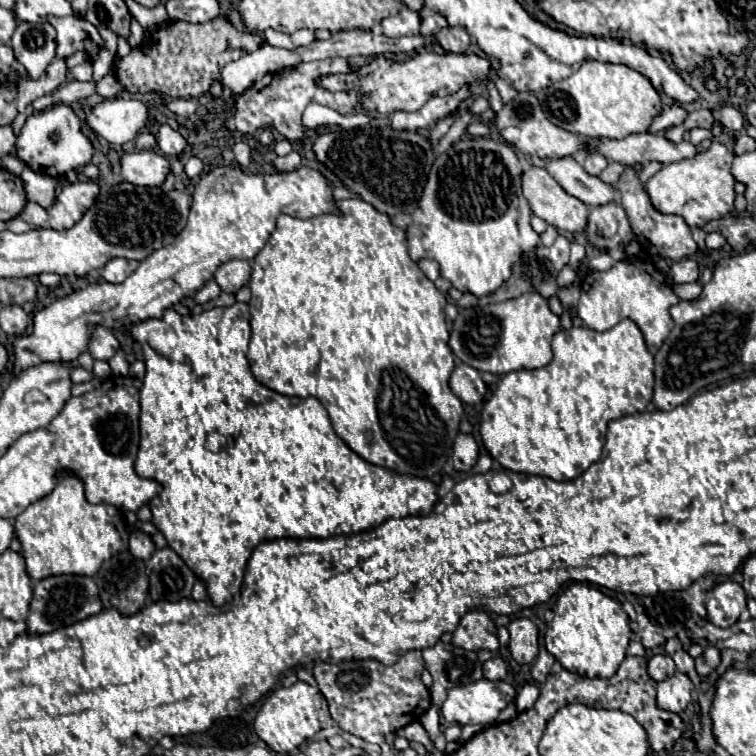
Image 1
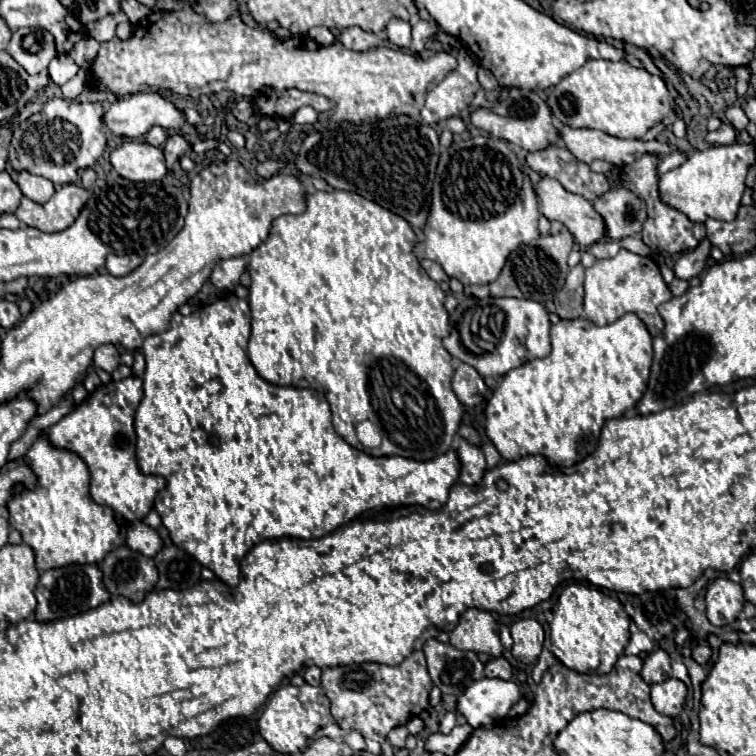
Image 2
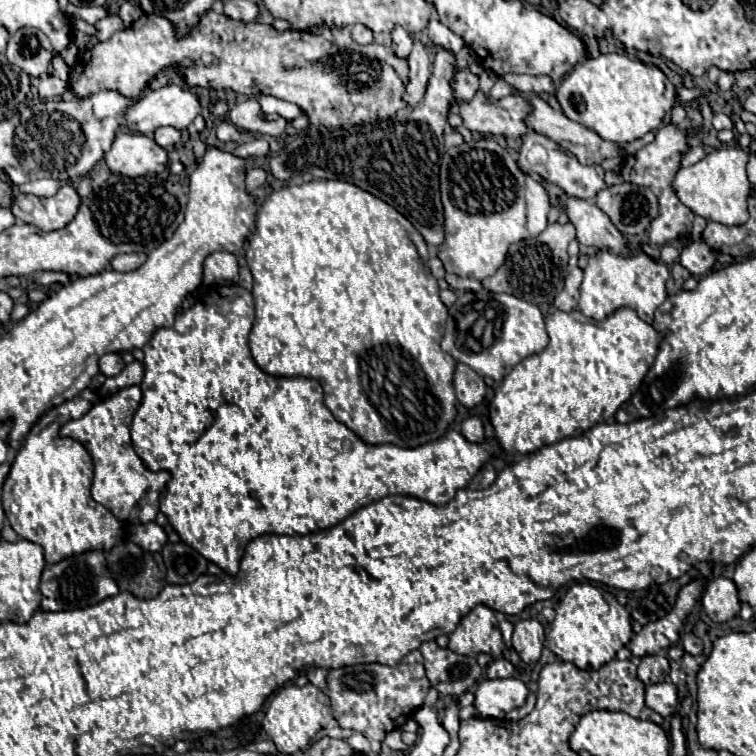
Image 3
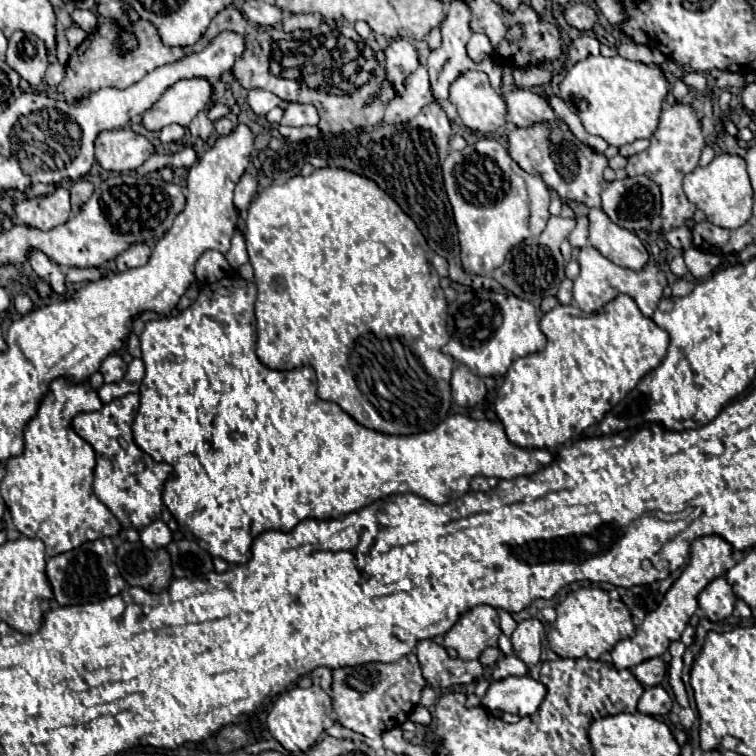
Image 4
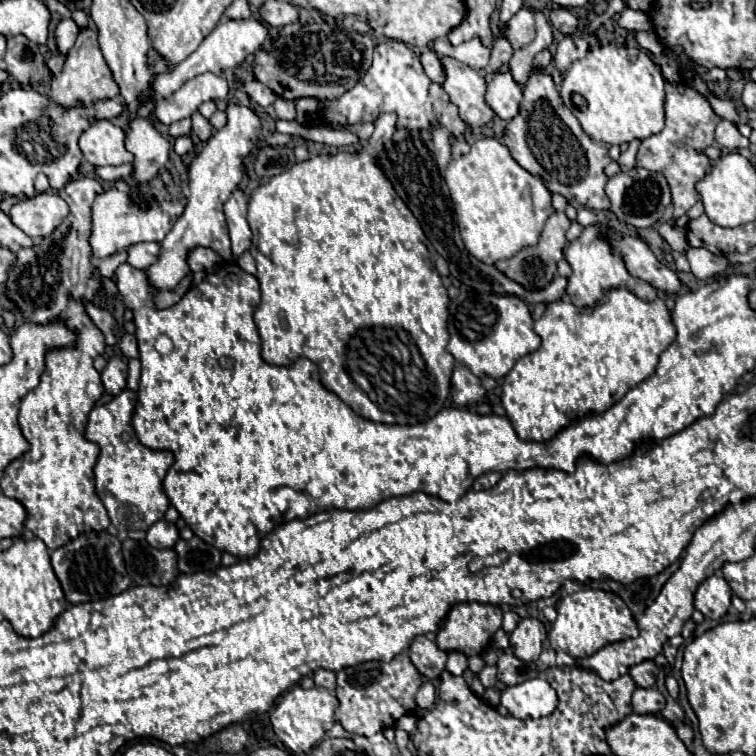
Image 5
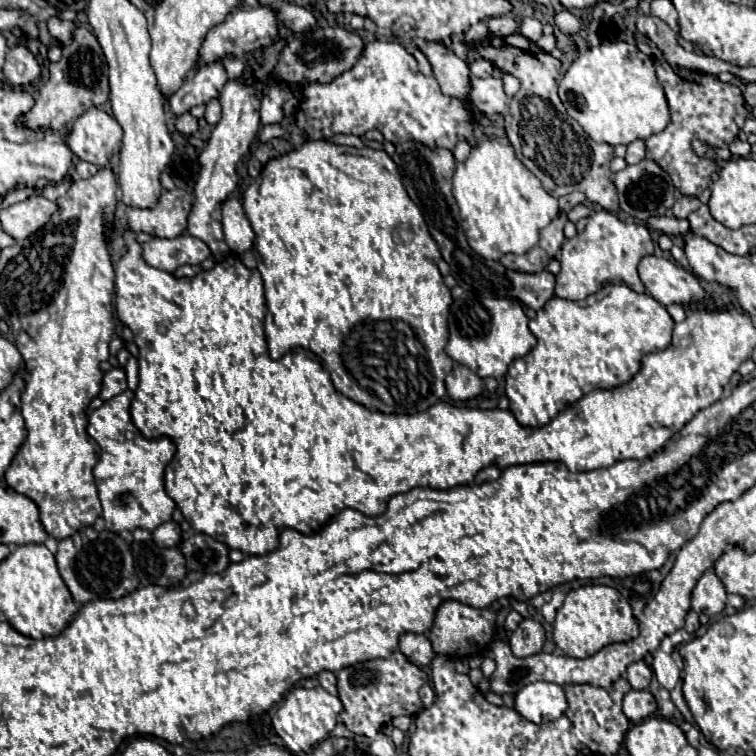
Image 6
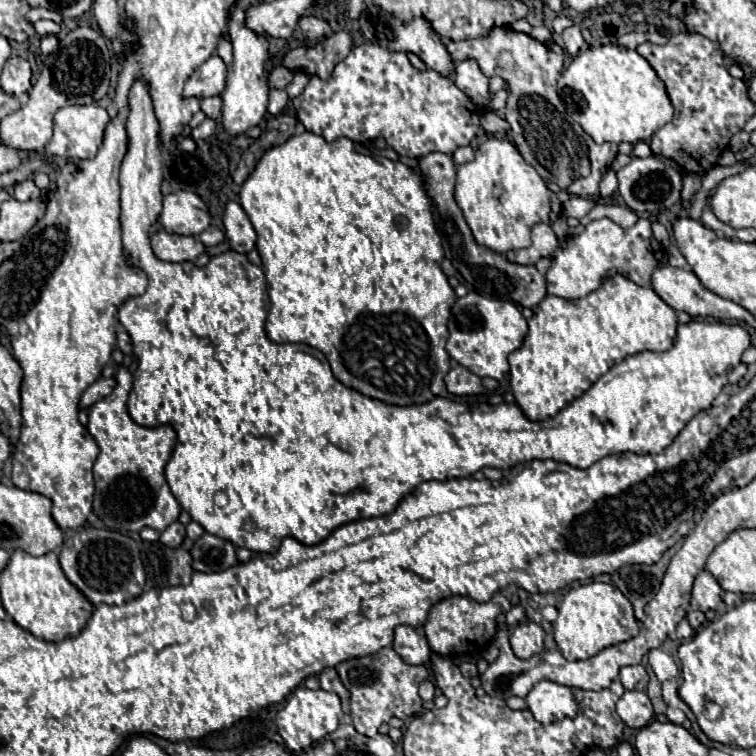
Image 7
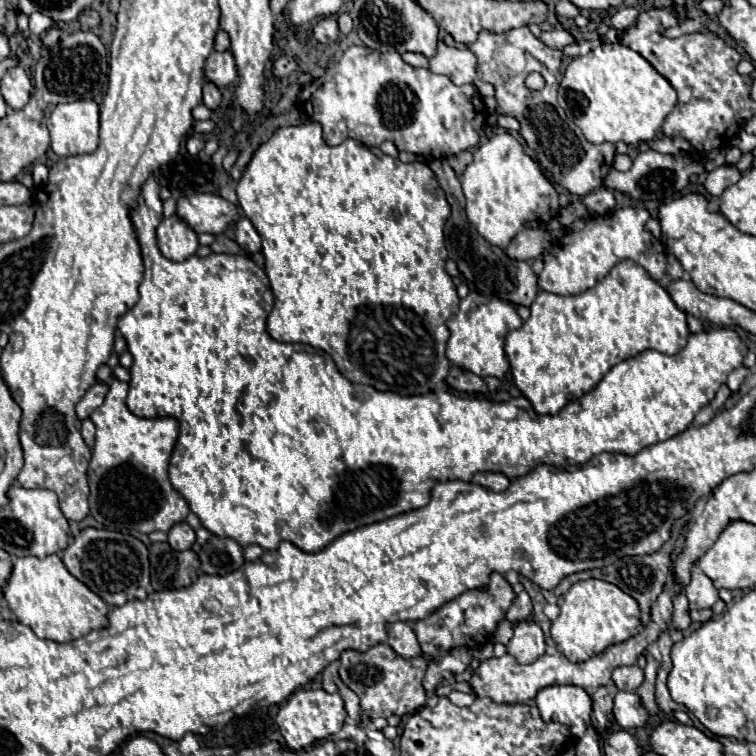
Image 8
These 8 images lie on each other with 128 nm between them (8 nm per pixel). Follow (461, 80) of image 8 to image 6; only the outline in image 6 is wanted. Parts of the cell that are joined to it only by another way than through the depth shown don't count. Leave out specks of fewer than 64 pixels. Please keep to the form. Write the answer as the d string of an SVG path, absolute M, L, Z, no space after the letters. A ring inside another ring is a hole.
M470 76L470 102L484 114L502 114L506 110L508 96L502 90L502 80L498 78L476 78Z

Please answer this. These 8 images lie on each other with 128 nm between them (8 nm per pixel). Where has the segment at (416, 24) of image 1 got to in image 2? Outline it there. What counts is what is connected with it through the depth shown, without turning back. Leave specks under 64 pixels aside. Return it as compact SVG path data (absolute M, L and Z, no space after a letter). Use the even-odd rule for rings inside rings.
M390 20L386 32L388 32L388 40L394 46L400 46L400 48L408 48L410 46L410 24L408 22Z

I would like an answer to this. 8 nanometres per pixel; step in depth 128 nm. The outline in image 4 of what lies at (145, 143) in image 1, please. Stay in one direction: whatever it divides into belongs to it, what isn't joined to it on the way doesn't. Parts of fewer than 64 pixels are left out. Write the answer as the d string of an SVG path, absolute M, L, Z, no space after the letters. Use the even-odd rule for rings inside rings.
M170 124L170 126L166 126L166 128L160 130L160 140L162 140L164 144L168 144L168 142L178 142L178 140L182 140L184 132L186 132L184 126L180 126L180 124Z

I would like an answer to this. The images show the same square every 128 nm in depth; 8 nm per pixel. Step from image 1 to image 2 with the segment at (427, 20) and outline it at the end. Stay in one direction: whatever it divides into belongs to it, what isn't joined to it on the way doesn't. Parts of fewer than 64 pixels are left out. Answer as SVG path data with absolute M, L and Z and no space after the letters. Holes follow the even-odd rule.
M418 20L416 24L412 24L412 44L410 50L414 54L420 54L424 50L424 44L428 38L432 38L436 34L438 26L434 22L426 22L426 20Z

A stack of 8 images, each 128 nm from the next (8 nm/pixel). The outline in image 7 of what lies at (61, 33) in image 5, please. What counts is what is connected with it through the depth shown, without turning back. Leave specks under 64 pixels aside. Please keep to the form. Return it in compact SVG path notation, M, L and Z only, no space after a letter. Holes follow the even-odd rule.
M38 20L34 24L34 30L40 34L40 36L48 36L48 34L58 34L60 32L60 26L52 20Z

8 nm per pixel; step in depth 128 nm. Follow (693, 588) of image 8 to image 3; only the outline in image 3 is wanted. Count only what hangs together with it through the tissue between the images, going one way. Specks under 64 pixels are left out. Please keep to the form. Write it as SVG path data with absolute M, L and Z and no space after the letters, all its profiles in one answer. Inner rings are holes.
M728 578L710 580L702 596L702 606L712 622L726 622L734 618L740 610L736 584Z

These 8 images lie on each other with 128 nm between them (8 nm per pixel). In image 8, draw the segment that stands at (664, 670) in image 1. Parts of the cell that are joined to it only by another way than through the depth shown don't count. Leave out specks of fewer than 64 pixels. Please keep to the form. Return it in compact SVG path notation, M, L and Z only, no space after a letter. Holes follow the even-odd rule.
M620 666L612 672L612 682L618 690L634 692L644 682L644 672L638 666Z

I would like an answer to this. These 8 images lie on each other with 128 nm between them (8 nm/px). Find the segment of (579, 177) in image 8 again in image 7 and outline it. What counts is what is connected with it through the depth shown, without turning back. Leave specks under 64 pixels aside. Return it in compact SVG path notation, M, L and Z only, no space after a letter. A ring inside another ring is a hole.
M494 28L486 38L476 40L444 40L452 60L472 56L484 76L500 76L508 84L508 102L504 118L512 126L512 140L518 152L544 178L550 190L566 188L570 194L588 198L598 196L598 184L618 154L618 144L596 144L578 124L566 118L564 104L556 92L564 60L546 44L512 28Z

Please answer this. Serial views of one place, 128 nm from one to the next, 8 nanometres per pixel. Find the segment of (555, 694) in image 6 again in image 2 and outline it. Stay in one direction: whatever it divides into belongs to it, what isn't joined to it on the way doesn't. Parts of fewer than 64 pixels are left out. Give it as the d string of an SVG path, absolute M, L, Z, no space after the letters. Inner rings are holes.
M482 678L466 688L466 692L458 698L456 708L462 716L466 716L472 728L478 728L504 718L520 698L522 694L516 682Z

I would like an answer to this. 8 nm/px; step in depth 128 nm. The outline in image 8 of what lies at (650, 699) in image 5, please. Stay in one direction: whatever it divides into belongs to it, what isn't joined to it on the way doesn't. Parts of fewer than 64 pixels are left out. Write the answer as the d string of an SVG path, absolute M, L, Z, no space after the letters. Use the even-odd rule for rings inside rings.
M618 692L614 696L614 708L612 708L614 720L624 728L638 728L646 724L646 710L640 702L640 696L636 692Z

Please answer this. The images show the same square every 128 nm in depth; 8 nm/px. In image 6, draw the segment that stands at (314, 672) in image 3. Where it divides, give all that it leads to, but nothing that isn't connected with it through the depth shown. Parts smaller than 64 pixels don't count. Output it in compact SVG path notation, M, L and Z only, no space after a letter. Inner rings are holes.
M320 672L318 674L318 682L320 682L320 686L326 690L326 692L332 692L332 694L336 694L338 690L336 690L336 676L332 674L332 672Z

